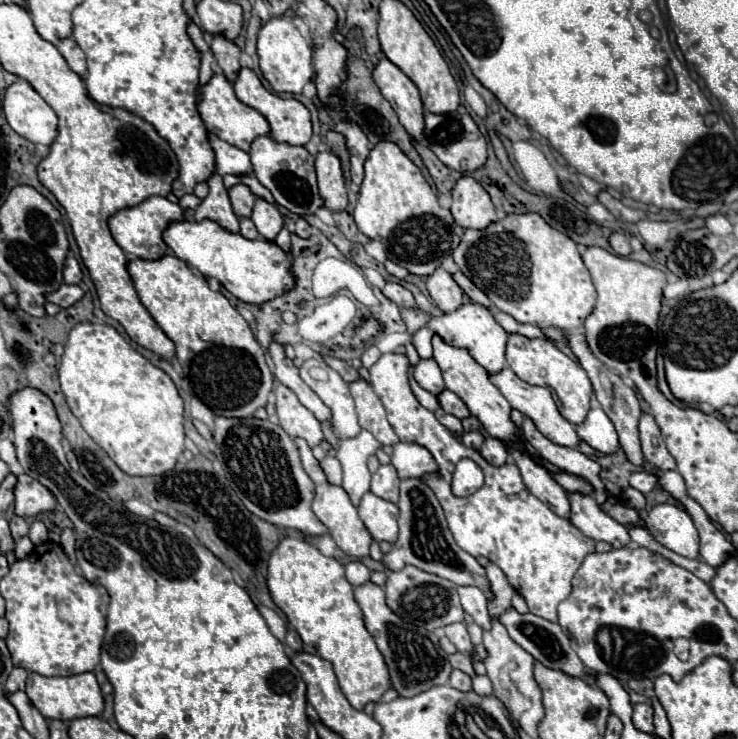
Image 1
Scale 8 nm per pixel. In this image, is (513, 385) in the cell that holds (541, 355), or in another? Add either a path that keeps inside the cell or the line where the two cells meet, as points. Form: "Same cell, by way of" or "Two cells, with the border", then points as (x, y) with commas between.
Two cells, with the border (506, 367), (511, 368), (523, 382), (533, 386), (548, 388), (555, 397), (555, 400), (557, 400), (561, 415)

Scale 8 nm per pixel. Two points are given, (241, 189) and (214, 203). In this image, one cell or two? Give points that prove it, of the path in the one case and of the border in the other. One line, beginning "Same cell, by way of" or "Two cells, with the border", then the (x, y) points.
Two cells, with the border (228, 190), (229, 198), (233, 207), (233, 212), (235, 212), (235, 214), (240, 219)

